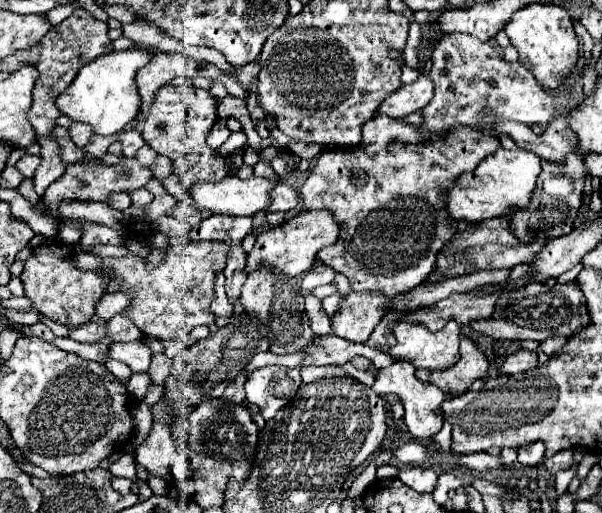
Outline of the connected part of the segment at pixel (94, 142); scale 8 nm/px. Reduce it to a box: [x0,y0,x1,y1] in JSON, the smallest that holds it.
[83,133,119,158]

